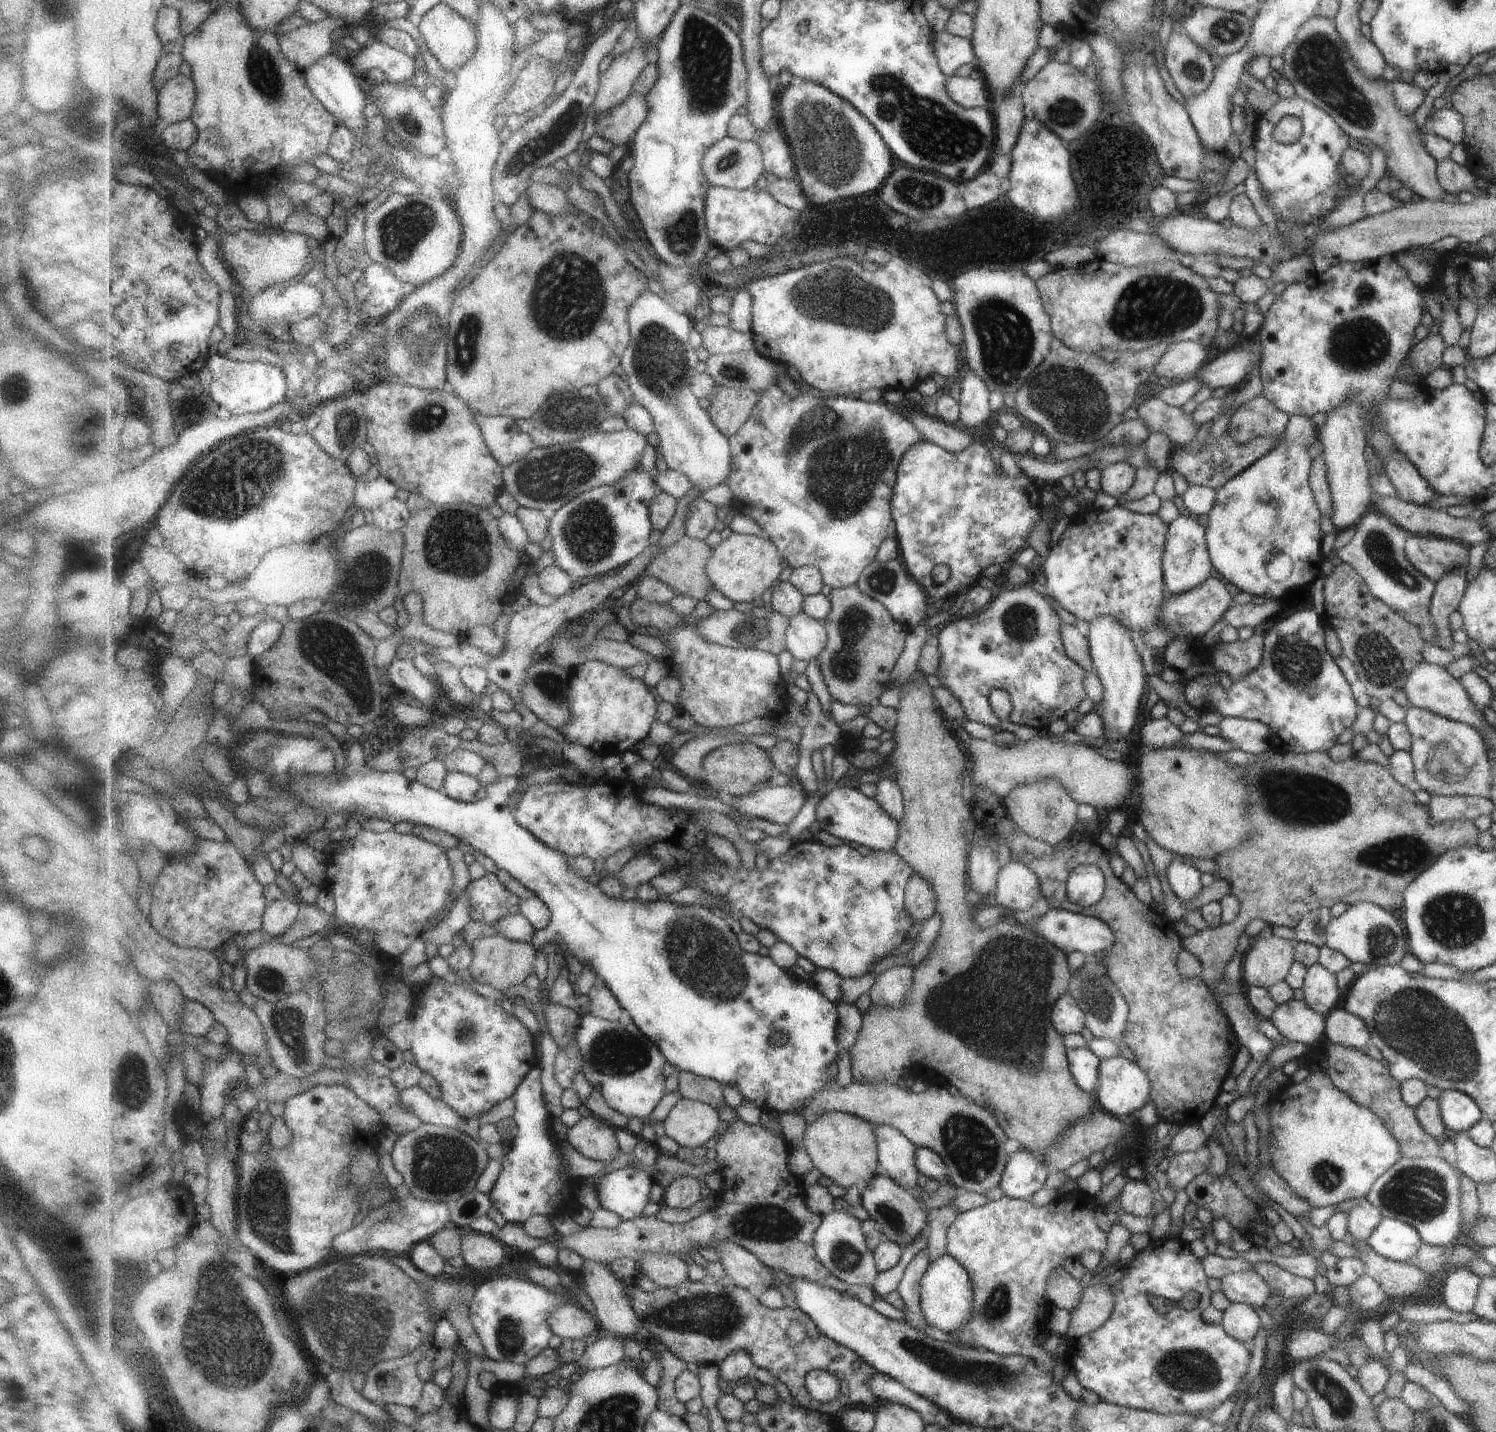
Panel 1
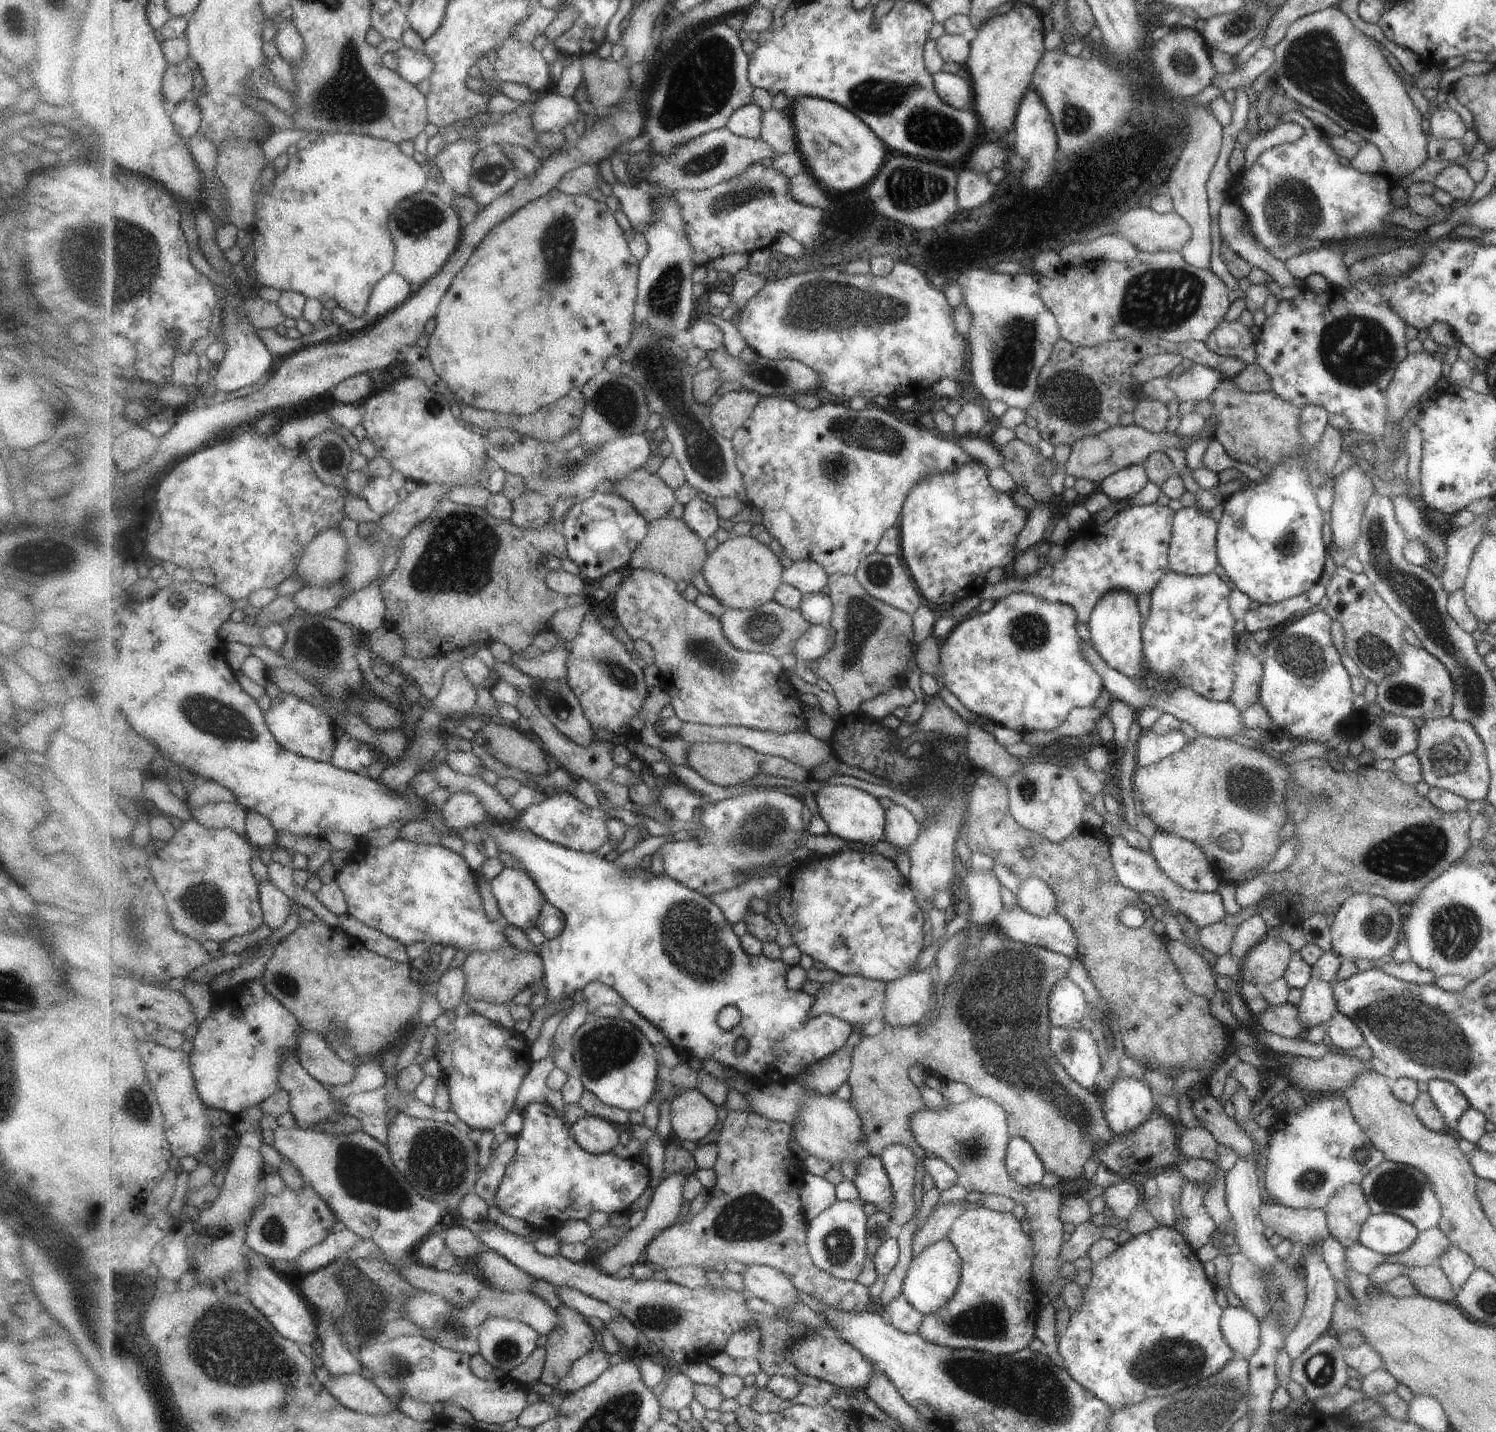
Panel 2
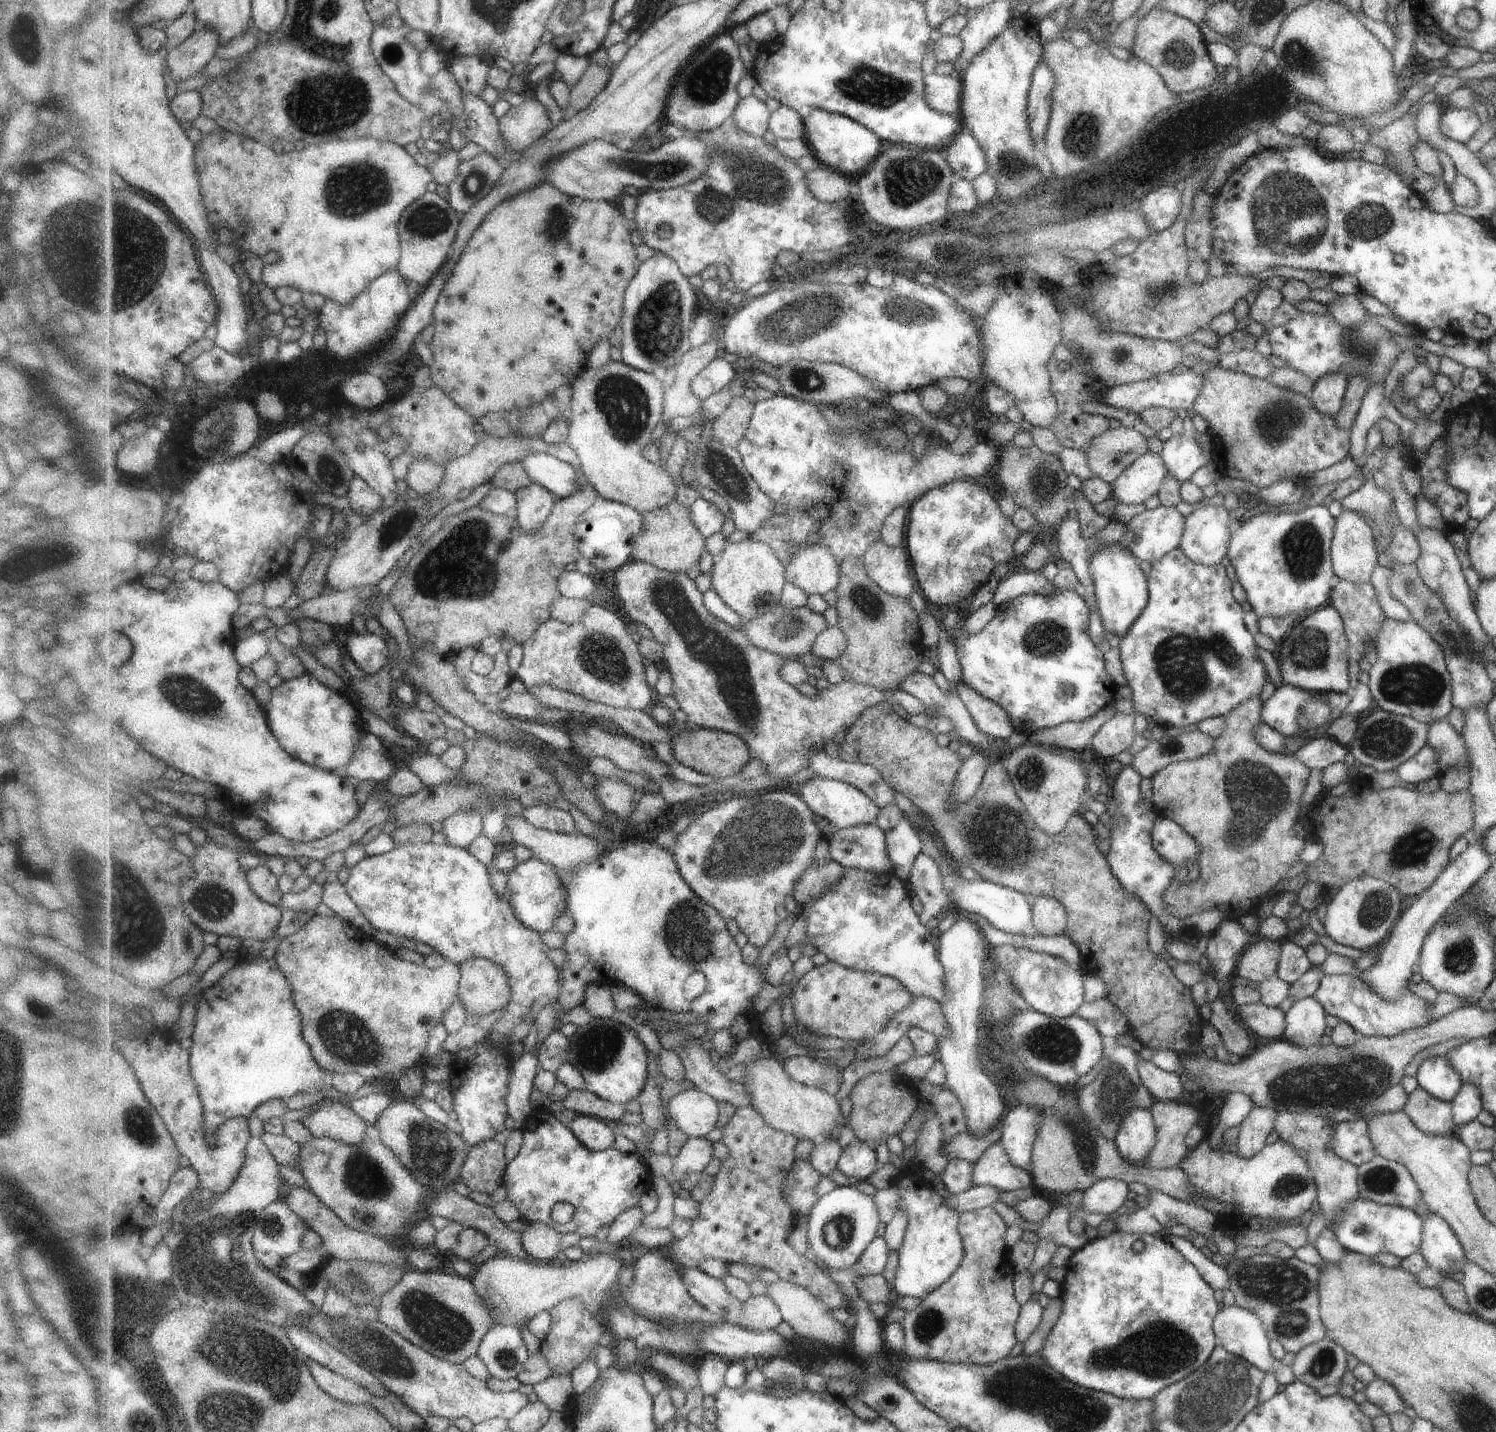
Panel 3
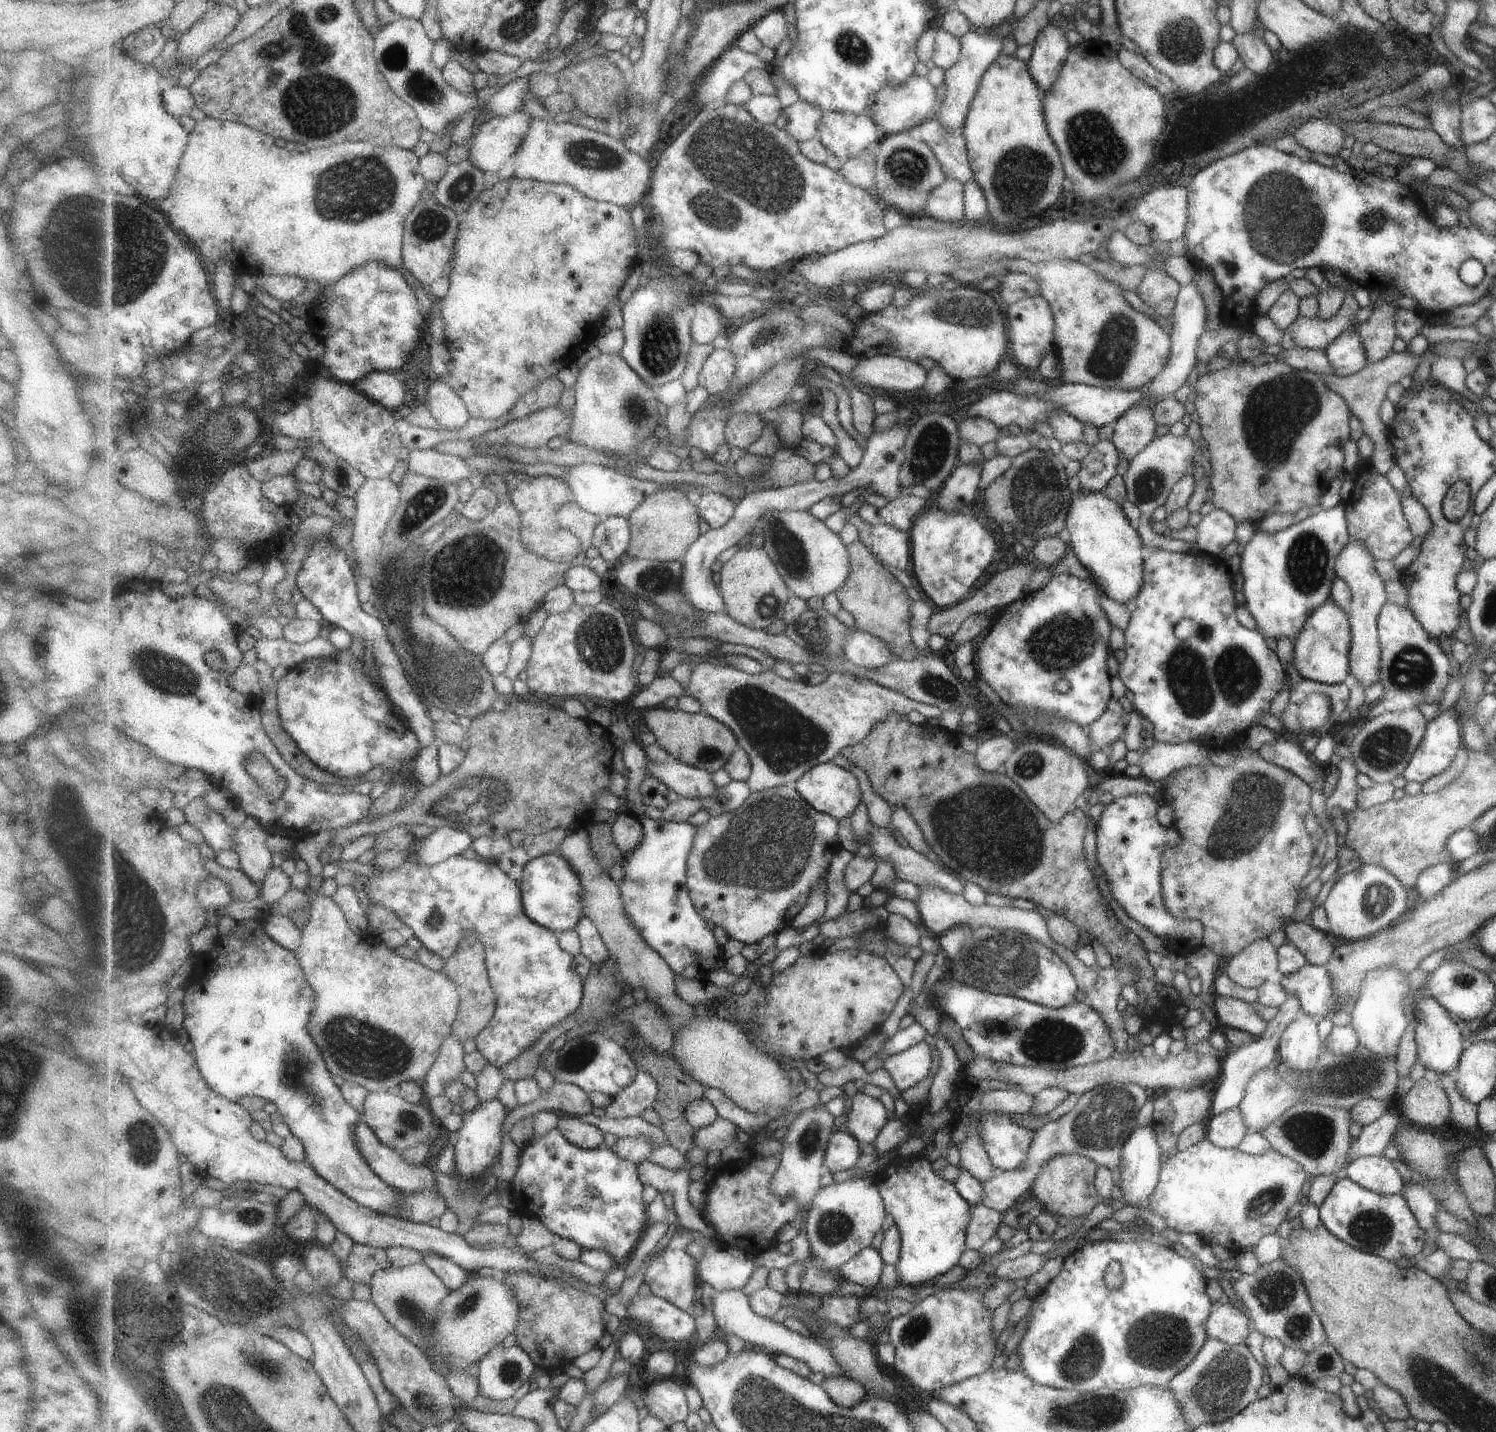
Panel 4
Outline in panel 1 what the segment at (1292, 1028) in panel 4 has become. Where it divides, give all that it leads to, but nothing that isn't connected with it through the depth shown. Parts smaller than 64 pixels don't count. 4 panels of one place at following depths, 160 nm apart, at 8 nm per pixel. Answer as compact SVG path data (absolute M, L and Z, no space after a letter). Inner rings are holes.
M1319 964L1306 969L1301 990L1303 1002L1322 1016L1326 1016L1339 1000L1335 973L1328 972Z

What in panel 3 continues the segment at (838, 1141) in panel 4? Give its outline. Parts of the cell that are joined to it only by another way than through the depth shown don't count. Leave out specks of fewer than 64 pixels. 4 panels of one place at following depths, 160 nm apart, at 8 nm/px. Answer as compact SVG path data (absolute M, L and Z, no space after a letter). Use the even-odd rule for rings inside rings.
M854 1139L842 1149L836 1164L836 1168L843 1174L854 1177L858 1181L867 1180L879 1167L873 1147L859 1139Z

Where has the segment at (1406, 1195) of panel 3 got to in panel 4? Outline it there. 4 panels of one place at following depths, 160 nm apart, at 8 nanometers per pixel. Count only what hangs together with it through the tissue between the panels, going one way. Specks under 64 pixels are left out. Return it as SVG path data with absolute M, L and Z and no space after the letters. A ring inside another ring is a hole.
M1382 1154L1357 1157L1343 1169L1343 1176L1367 1190L1382 1195L1400 1194L1402 1178Z

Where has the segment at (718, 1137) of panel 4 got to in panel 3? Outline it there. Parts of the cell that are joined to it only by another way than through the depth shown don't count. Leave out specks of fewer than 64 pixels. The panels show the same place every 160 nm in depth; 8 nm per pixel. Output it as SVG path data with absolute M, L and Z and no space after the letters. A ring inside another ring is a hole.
M691 1137L673 1158L672 1172L667 1176L667 1180L671 1184L680 1184L682 1178L688 1174L704 1171L711 1159L713 1159L713 1142L704 1137Z

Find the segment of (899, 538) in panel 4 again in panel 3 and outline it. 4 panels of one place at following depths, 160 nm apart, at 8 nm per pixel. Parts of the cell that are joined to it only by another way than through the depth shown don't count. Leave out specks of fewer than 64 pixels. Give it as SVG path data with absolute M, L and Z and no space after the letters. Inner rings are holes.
M877 541L862 556L869 576L884 590L896 597L908 597L917 587L917 580L906 546L890 547Z

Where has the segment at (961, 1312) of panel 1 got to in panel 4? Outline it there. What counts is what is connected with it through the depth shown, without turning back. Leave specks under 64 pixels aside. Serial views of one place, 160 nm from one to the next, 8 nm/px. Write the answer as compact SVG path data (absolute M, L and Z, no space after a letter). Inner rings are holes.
M920 1153L913 1157L896 1157L876 1177L888 1213L894 1217L902 1234L902 1253L900 1262L896 1264L900 1282L912 1289L930 1284L959 1264L959 1258L967 1248L968 1224L972 1222L972 1204L961 1196L953 1182L933 1174L931 1163Z

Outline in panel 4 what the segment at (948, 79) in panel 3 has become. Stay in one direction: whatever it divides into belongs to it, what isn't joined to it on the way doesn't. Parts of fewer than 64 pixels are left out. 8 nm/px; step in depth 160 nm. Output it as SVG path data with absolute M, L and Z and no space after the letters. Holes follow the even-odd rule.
M913 75L912 78L909 77L898 86L896 84L888 84L888 87L878 92L872 104L872 119L885 129L886 136L907 131L912 125L919 126L933 110L937 113L939 106L941 106L941 103L937 103L937 94L939 94L939 90L934 84L929 82L925 75Z

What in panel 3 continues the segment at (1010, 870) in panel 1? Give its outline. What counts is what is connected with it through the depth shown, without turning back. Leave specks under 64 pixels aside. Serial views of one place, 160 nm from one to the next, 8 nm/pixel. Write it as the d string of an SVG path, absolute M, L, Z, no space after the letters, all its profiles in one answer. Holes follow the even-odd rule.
M1035 895L1030 908L1030 921L1039 935L1052 937L1064 934L1066 912L1057 899Z

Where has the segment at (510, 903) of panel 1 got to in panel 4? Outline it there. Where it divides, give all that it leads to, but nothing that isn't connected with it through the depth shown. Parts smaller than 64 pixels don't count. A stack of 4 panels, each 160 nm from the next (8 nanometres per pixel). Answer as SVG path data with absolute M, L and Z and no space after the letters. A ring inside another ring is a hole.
M557 853L531 859L522 870L520 890L527 916L559 934L575 929L584 917L584 882L574 866Z

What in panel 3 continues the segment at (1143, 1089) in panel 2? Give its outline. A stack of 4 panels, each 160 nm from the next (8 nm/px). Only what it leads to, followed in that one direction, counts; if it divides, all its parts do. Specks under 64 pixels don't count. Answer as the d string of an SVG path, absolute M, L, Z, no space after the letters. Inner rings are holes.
M1134 1105L1121 1119L1113 1143L1126 1163L1139 1166L1153 1148L1154 1140L1155 1127L1149 1108L1143 1110Z

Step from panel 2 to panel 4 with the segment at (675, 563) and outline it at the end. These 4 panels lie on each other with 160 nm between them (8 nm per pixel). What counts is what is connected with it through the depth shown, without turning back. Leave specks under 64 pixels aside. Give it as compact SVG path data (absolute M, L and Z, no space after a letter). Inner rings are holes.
M680 489L654 490L629 516L632 539L626 557L682 561L688 548L700 538L698 506L690 494Z

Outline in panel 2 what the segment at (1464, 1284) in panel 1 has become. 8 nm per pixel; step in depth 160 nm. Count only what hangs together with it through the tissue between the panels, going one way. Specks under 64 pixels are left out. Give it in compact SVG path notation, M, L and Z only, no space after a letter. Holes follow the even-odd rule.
M1449 1245L1440 1255L1436 1265L1446 1276L1446 1280L1457 1292L1465 1279L1473 1272L1476 1266L1472 1263L1470 1256L1458 1249L1456 1246Z

